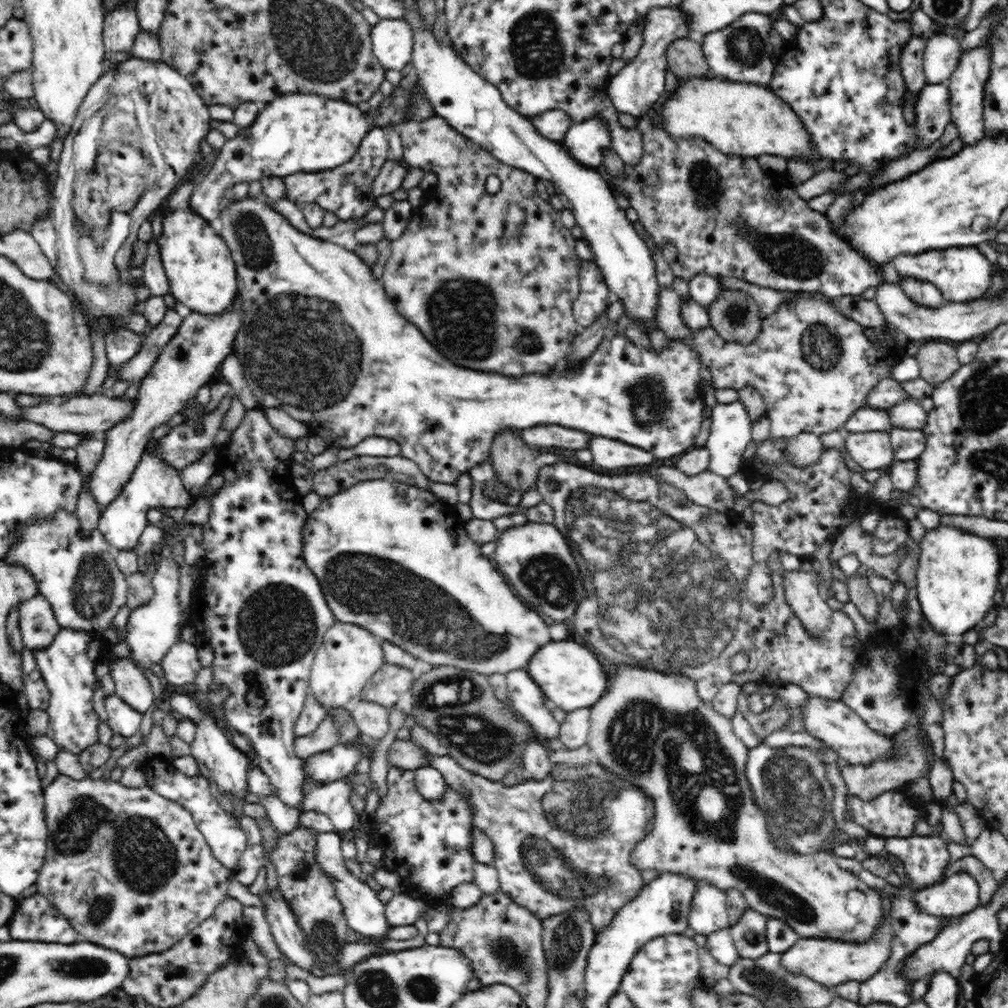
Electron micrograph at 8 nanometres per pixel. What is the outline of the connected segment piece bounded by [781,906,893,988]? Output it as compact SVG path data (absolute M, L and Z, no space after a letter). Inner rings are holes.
M885 906L885 913L881 916L881 923L874 936L866 942L845 942L832 938L801 938L794 946L782 953L782 965L792 973L802 973L810 979L822 983L830 988L837 984L856 980L864 982L882 968L882 964L890 958L893 948L893 930L888 923L890 915Z

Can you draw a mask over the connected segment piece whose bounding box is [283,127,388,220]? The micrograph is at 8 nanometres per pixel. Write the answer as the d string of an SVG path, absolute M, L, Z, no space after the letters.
M374 127L367 132L350 161L343 165L320 172L297 172L283 178L286 183L286 200L300 206L318 203L320 208L336 214L340 220L358 219L376 206L371 196L372 182L388 158L388 135L385 128Z

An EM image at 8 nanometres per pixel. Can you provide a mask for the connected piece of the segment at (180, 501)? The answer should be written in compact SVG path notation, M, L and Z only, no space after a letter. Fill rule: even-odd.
M151 439L148 443L142 460L138 462L138 466L130 480L123 486L120 494L103 509L97 529L110 543L110 547L115 552L119 550L134 549L138 539L142 536L142 532L149 525L147 520L147 512L150 508L176 508L186 507L194 501L184 488L179 471L166 462L163 462L157 454L158 440Z

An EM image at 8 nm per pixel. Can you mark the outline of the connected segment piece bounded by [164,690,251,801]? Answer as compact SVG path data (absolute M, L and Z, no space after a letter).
M170 690L170 695L165 695L164 700L169 706L169 710L175 715L185 716L188 721L192 721L195 731L194 742L190 744L191 755L196 759L196 762L205 764L208 767L212 778L223 794L232 793L244 801L244 794L248 791L248 769L251 764L248 762L246 754L240 751L237 747L230 743L228 736L224 734L224 730L218 726L218 722L214 716L209 713L207 707L202 707L192 696Z

